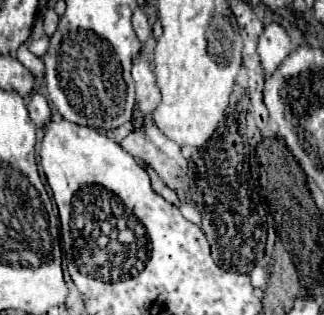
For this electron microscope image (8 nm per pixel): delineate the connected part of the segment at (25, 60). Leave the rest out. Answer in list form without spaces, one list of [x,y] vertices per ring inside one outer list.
[[[21,45],[21,47],[19,47],[17,59],[19,59],[35,77],[43,77],[43,61],[41,61],[37,55],[33,55],[33,53],[27,49],[27,45]]]

